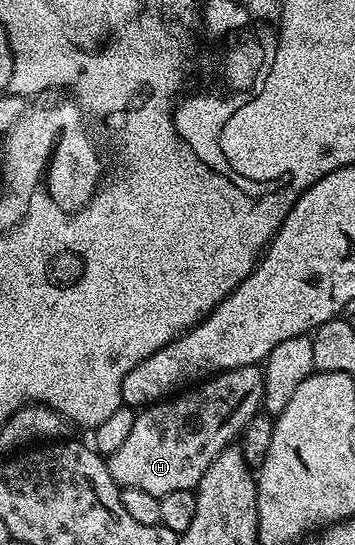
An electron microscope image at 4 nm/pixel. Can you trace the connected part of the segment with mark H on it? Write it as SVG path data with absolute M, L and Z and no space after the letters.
M260 365L244 366L224 370L176 396L153 403L136 415L127 440L113 454L108 455L109 475L122 488L140 488L142 492L151 492L151 496L159 499L171 492L196 491L199 480L203 480L203 472L211 468L211 460L234 445L245 425L262 409L261 397L264 391L264 369Z

